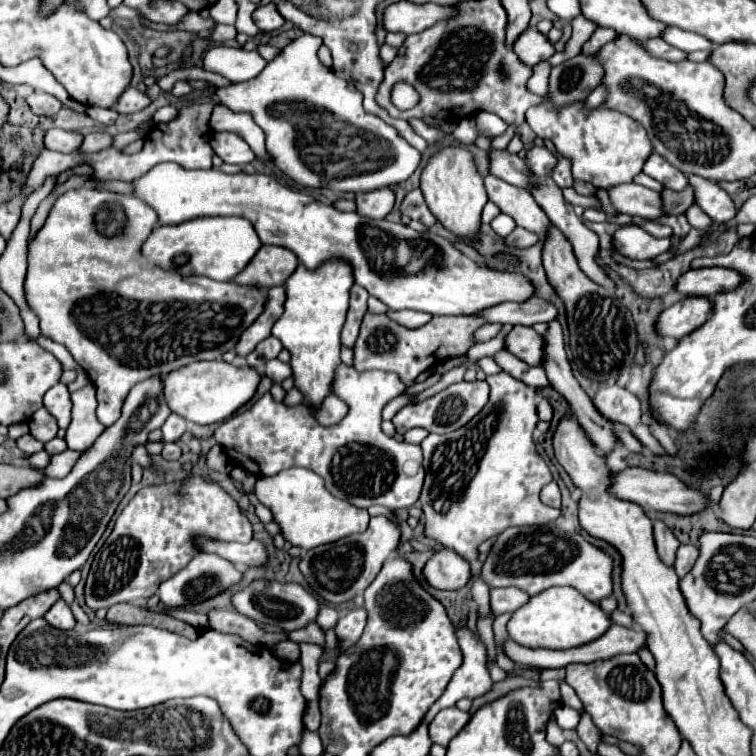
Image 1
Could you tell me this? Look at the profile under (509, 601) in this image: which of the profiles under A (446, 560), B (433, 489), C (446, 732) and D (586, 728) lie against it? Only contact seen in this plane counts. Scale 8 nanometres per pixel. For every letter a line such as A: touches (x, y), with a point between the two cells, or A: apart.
A: apart
B: touches (489, 601)
C: apart
D: apart

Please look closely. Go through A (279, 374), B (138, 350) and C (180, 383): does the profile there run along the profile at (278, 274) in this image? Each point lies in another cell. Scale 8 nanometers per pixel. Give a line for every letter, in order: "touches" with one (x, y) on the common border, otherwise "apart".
A: apart
B: touches (249, 285)
C: apart

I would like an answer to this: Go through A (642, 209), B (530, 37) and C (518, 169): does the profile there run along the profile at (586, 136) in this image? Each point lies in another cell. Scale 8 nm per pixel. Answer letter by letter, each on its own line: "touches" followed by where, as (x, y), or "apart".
A: touches (620, 185)
B: touches (539, 62)
C: apart

